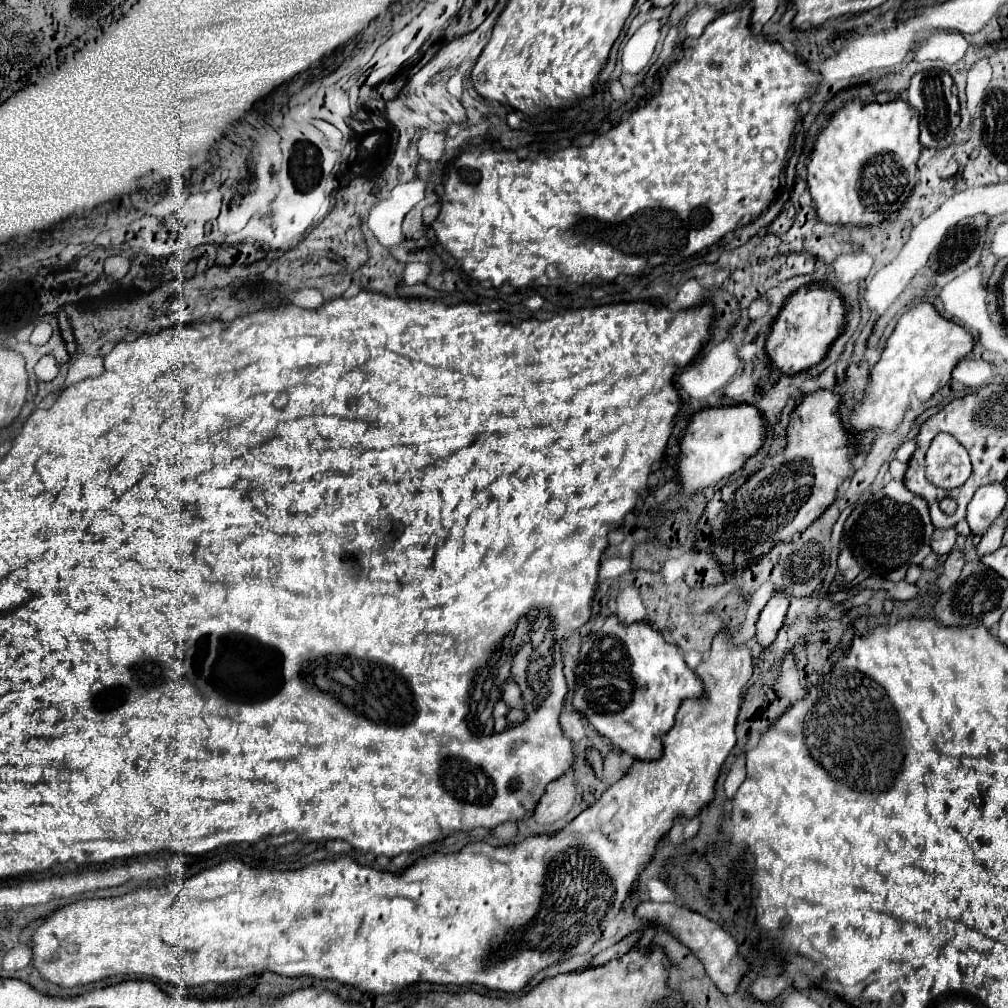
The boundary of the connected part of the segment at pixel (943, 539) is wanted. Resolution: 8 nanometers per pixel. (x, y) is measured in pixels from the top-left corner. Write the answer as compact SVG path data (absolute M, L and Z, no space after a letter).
M953 527L949 529L935 529L933 537L931 537L931 549L935 555L949 555L953 545L955 545L955 539L957 539L957 531Z

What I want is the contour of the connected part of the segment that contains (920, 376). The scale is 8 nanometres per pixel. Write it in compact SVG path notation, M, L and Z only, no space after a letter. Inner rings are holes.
M929 303L915 305L901 315L895 331L887 339L881 359L871 369L871 381L865 389L861 403L851 409L851 425L857 431L895 431L903 423L903 417L911 403L927 401L939 389L943 389L951 379L953 367L963 357L967 357L971 349L973 337L963 331L961 325L943 319Z

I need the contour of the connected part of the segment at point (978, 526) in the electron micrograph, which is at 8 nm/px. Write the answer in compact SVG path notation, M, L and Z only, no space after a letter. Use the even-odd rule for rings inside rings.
M995 483L979 487L967 505L967 523L971 527L971 533L983 535L999 517L1005 503L1007 503L1005 485Z

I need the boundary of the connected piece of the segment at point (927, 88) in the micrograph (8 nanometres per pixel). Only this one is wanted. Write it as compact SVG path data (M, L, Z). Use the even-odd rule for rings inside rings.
M929 69L921 71L911 79L911 87L907 89L907 101L909 105L919 113L921 123L921 145L931 149L943 149L953 143L955 131L959 127L961 115L959 115L959 99L953 95L953 79L947 71L941 69Z

